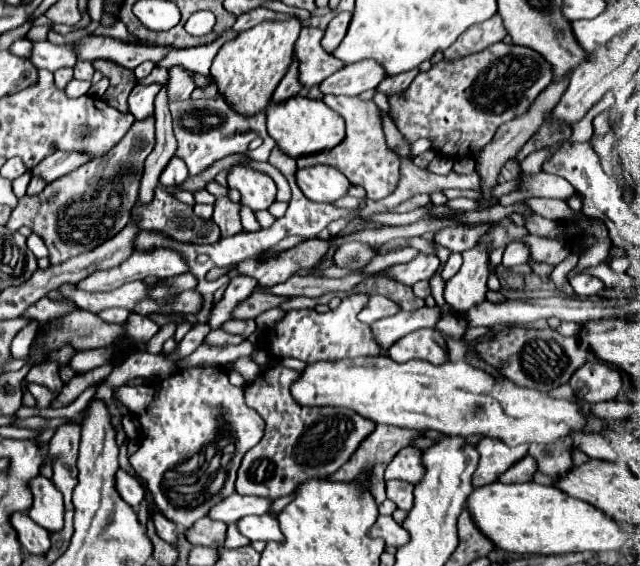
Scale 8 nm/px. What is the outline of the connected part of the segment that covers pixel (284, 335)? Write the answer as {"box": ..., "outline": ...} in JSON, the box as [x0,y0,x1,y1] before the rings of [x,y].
{"box":[267,294,387,364],"outline":[[[351,294],[347,300],[341,302],[341,306],[337,310],[329,310],[325,314],[319,314],[315,310],[291,310],[287,312],[287,316],[267,332],[267,350],[277,356],[277,358],[299,358],[307,364],[313,362],[339,362],[345,358],[355,358],[355,356],[387,356],[387,352],[383,352],[373,336],[371,336],[371,328],[363,322],[357,320],[357,314],[361,312],[361,308],[367,304],[367,296],[365,294]]]}

